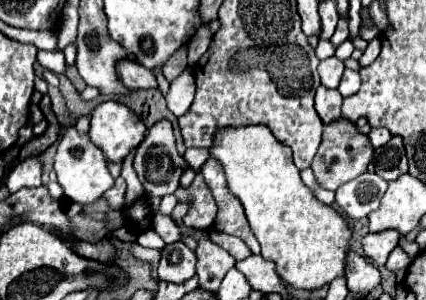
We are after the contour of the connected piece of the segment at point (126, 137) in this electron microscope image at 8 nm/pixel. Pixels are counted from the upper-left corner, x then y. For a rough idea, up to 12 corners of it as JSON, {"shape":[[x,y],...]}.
{"shape":[[106,101],[88,135],[108,161],[122,163],[146,125],[130,107]]}

